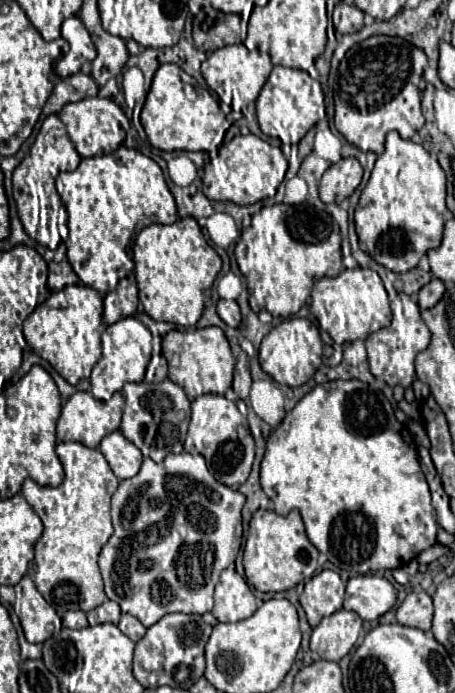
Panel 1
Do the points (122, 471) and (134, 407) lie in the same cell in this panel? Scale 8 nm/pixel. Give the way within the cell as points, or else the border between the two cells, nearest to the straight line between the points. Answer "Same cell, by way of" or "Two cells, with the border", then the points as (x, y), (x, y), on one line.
Two cells, with the border (120, 429), (125, 438), (128, 438), (141, 450), (144, 457)

